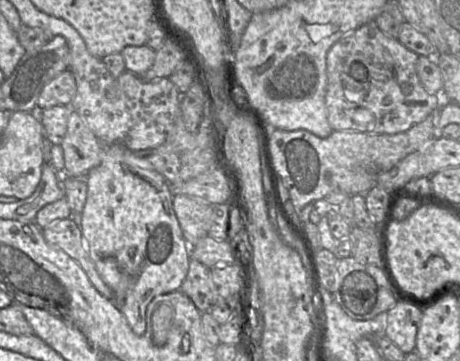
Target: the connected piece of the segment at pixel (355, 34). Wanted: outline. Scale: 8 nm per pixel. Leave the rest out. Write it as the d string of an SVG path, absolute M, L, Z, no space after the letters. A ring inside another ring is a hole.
M374 21L366 23L336 41L327 52L325 105L334 131L396 134L409 129L433 111L439 111L440 98L423 88L416 71L419 55L397 39L385 35Z

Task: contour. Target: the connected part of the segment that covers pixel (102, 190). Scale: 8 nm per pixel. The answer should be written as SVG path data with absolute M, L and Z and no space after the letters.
M104 147L101 163L87 172L85 179L87 184L87 198L83 210L78 216L78 224L88 247L89 255L95 264L99 276L112 290L113 302L126 317L131 329L136 334L142 335L147 328L146 309L148 304L156 296L179 290L189 269L191 247L183 237L181 227L173 209L174 193L171 190L171 185L161 173L156 171L144 160L136 157L134 152L128 151L123 147Z

